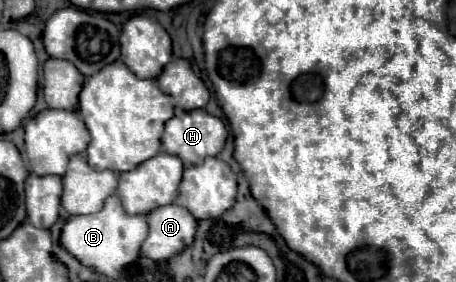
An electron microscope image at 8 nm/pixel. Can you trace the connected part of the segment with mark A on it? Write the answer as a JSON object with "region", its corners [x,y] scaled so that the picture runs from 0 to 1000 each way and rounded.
{"region":[[[373,720],[325,755],[329,826],[311,862],[311,904],[338,926],[399,897],[425,855],[434,784],[404,734]]]}

